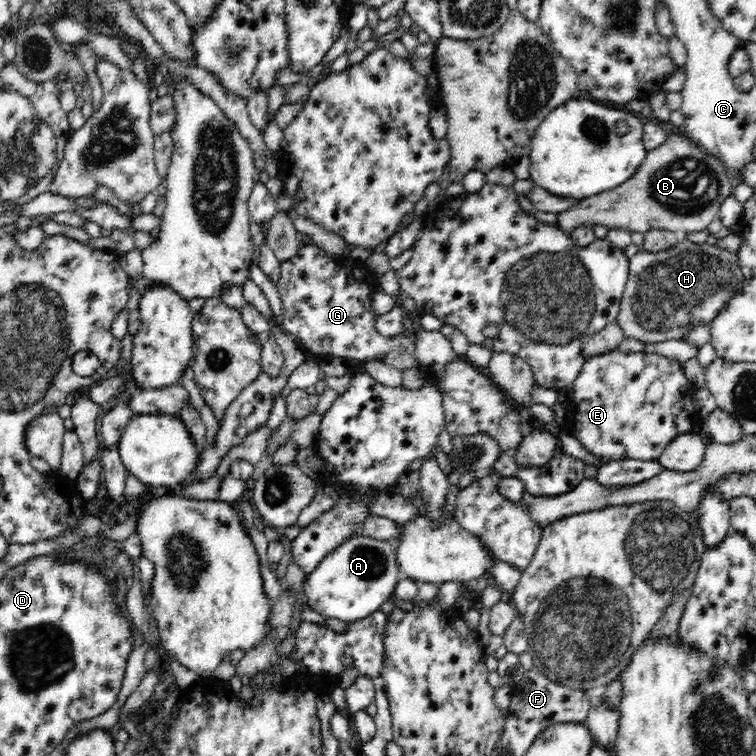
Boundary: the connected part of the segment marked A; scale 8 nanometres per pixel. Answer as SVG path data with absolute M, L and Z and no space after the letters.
M369 536L350 537L305 576L302 590L306 594L306 604L318 614L326 619L352 623L380 611L380 605L394 592L399 581L399 571L396 553L390 541L376 540Z

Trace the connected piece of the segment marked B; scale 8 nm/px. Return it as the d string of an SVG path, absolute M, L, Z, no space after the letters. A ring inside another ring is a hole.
M670 134L658 148L647 151L643 163L625 183L580 200L574 208L558 212L556 227L570 234L582 225L604 225L632 232L668 230L680 233L702 232L716 220L720 204L734 192L732 178L718 157L710 155L687 136Z

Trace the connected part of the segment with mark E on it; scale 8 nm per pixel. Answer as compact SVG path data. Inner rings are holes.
M618 349L586 359L572 389L572 404L566 410L574 435L588 450L603 460L657 460L676 436L695 430L699 419L694 406L694 386L689 385L678 360L660 354L623 354Z

